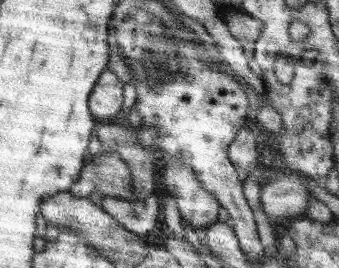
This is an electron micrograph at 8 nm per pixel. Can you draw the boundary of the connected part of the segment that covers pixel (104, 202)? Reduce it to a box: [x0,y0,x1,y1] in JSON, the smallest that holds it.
[99,193,160,238]

